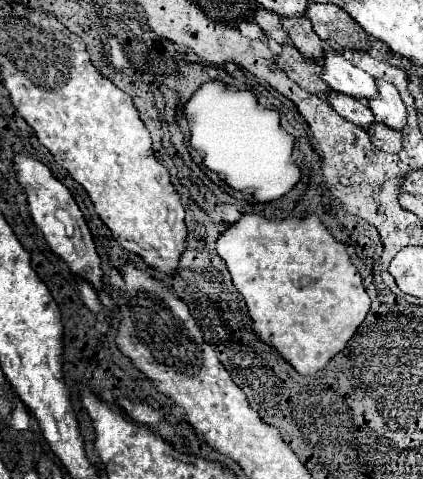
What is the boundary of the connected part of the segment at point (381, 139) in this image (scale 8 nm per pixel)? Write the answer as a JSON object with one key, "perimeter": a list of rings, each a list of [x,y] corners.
{"perimeter":[[[373,122],[369,128],[365,128],[369,138],[371,138],[371,144],[377,148],[377,150],[383,150],[383,152],[397,152],[399,146],[401,146],[401,134],[381,122]]]}

